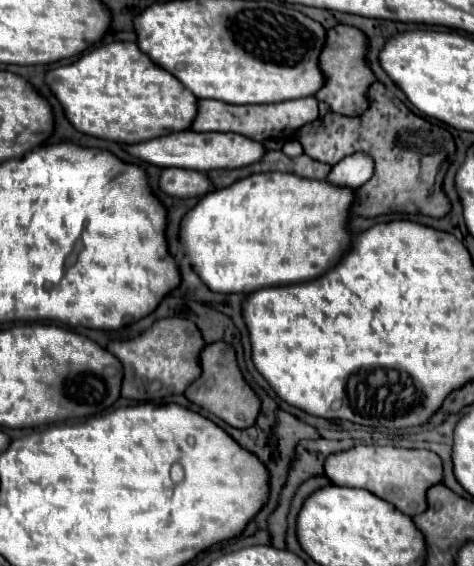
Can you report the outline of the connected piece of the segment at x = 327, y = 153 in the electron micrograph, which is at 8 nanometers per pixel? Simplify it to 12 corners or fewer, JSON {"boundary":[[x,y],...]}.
{"boundary":[[382,83],[358,117],[328,113],[298,131],[336,165],[374,157],[354,215],[452,209],[442,191],[456,153],[446,127]]}

